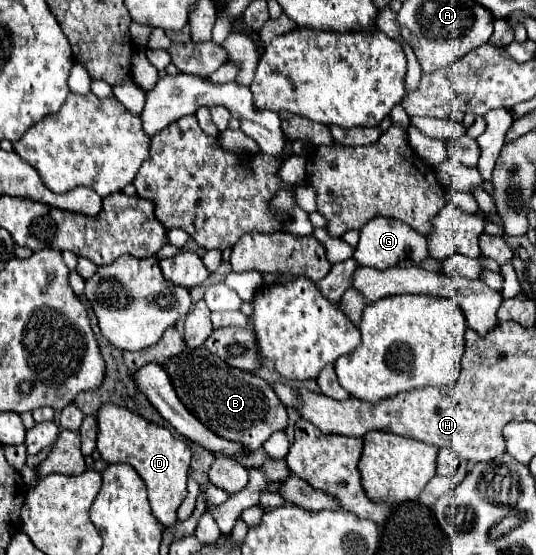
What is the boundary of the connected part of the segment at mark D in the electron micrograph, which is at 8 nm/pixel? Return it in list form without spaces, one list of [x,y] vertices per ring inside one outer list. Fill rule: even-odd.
[[[104,403],[96,413],[98,423],[98,451],[108,463],[128,463],[144,479],[148,487],[148,499],[154,517],[170,527],[176,523],[176,507],[186,497],[186,481],[190,471],[190,447],[176,439],[166,427],[146,421],[144,417],[118,407],[114,403]]]

